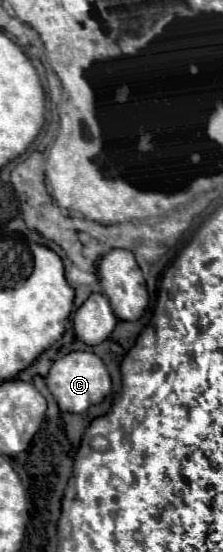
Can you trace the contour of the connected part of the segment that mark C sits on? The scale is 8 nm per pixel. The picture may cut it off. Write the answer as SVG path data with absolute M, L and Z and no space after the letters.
M72 351L72 353L60 357L58 361L54 361L50 367L50 373L46 377L46 385L48 385L50 393L54 395L58 407L68 413L86 411L90 405L100 403L112 389L106 365L102 363L100 357L96 357L90 351Z

